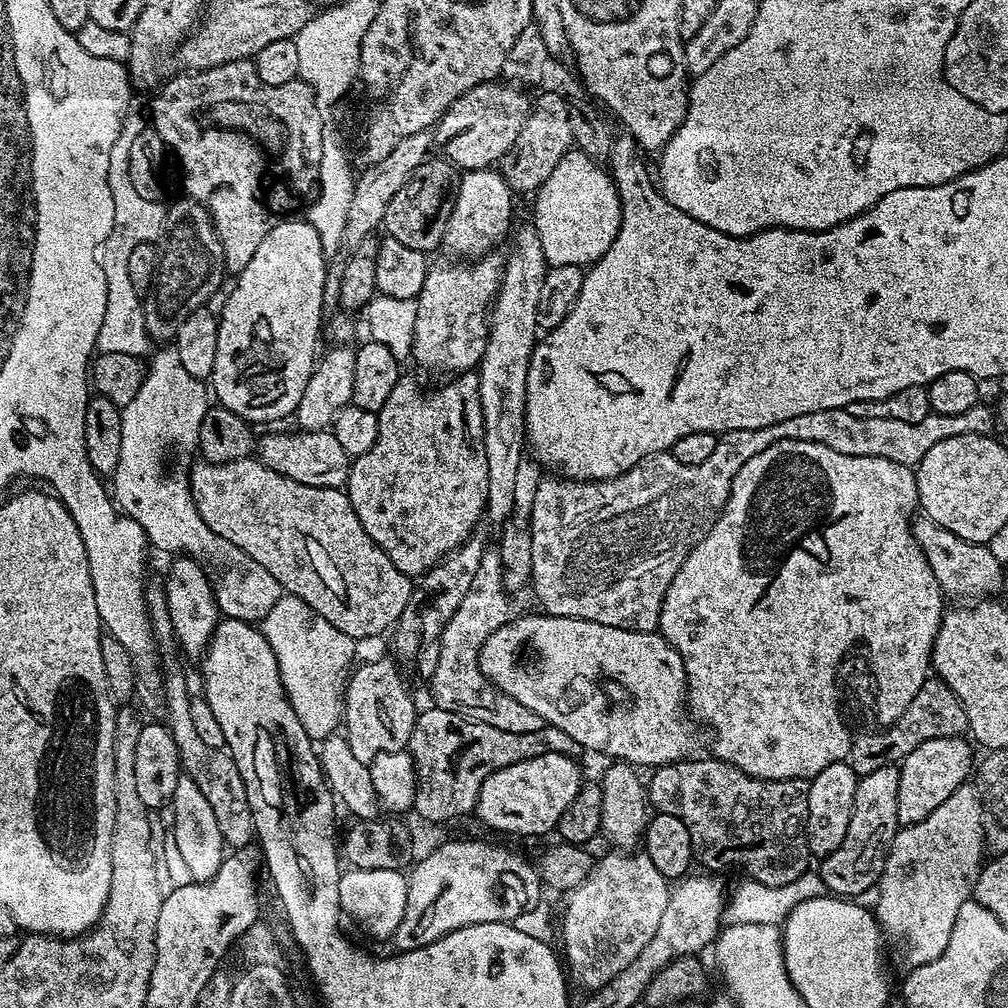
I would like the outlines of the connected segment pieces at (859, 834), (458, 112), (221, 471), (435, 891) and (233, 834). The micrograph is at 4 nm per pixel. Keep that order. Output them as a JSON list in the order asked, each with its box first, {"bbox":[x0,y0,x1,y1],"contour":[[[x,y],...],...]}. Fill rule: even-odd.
[{"bbox":[818,765,901,898],"contour":[[[897,765],[882,766],[874,774],[866,774],[856,781],[854,810],[846,838],[834,854],[819,861],[818,871],[824,887],[837,898],[860,898],[863,892],[871,893],[880,883],[880,875],[888,857],[888,847],[901,827],[898,822],[898,786],[900,770]]]},{"bbox":[432,81,531,171],"contour":[[[485,81],[472,87],[466,94],[453,102],[432,132],[433,143],[444,146],[443,157],[463,171],[472,171],[495,165],[516,144],[521,126],[531,113],[531,99],[519,87],[502,82]]]},{"bbox":[190,458,413,642],"contour":[[[258,458],[235,460],[229,464],[199,463],[193,466],[190,475],[190,499],[196,505],[202,522],[206,522],[214,534],[238,546],[238,550],[258,562],[258,566],[266,566],[266,570],[278,578],[282,588],[292,594],[301,591],[296,584],[294,564],[305,563],[306,557],[311,558],[313,567],[329,582],[323,591],[340,599],[340,604],[333,608],[325,607],[323,614],[326,622],[342,630],[342,634],[351,636],[357,642],[380,636],[407,610],[412,600],[413,581],[402,570],[398,570],[394,562],[390,562],[374,538],[370,538],[362,522],[358,522],[358,514],[354,514],[354,506],[347,491],[299,484],[294,482],[294,478],[286,478],[270,470]],[[305,539],[307,543],[302,546]]]},{"bbox":[390,840,542,953],"contour":[[[448,840],[440,844],[429,856],[424,856],[411,865],[407,873],[408,893],[406,910],[390,944],[397,953],[424,948],[446,934],[475,924],[507,924],[535,904],[541,903],[542,881],[539,871],[532,868],[516,852],[500,844],[487,844],[484,840]]]},{"bbox":[162,660,254,850],"contour":[[[172,660],[163,662],[162,668],[167,673],[162,708],[163,711],[168,711],[166,723],[178,746],[181,769],[187,776],[194,778],[194,783],[198,786],[198,790],[202,790],[206,802],[210,802],[214,810],[214,818],[218,822],[218,830],[222,830],[225,845],[232,850],[245,847],[253,839],[254,829],[252,811],[250,802],[246,798],[246,786],[242,782],[242,774],[238,774],[238,766],[234,758],[228,755],[224,748],[206,746],[206,742],[202,742],[202,737],[194,731],[194,722],[190,719],[190,702],[193,697],[184,685],[183,674],[172,672],[176,668],[175,662]]]}]

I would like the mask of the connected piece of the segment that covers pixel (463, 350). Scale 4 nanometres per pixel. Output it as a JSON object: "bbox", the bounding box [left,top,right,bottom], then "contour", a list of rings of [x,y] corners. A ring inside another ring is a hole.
{"bbox":[411,254,505,374],"contour":[[[489,254],[471,262],[452,262],[456,264],[440,264],[429,267],[426,274],[426,282],[422,282],[422,290],[416,295],[416,305],[418,306],[418,322],[414,324],[414,338],[412,339],[411,359],[416,360],[416,364],[420,368],[425,368],[428,372],[452,372],[448,374],[463,374],[473,371],[479,365],[482,354],[486,350],[486,342],[488,341],[488,326],[490,323],[490,309],[496,302],[496,291],[500,289],[500,279],[504,273],[505,257],[503,255]]]}

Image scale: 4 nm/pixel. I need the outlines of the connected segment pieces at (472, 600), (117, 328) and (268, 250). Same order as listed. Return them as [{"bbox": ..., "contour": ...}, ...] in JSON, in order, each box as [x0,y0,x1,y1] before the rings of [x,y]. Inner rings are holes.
[{"bbox":[430,551,545,734],"contour":[[[485,551],[481,566],[474,575],[474,582],[466,592],[466,598],[462,599],[458,610],[455,610],[453,616],[443,625],[444,633],[438,636],[441,654],[430,687],[432,696],[436,699],[433,700],[435,707],[450,710],[468,722],[494,726],[498,730],[514,734],[526,734],[545,727],[543,718],[534,714],[534,710],[526,710],[522,702],[514,702],[514,698],[492,685],[480,672],[478,663],[480,646],[490,634],[494,634],[494,630],[507,624],[513,615],[508,601],[510,596],[504,591],[499,551]]]},{"bbox":[96,116,166,357],"contour":[[[140,116],[123,117],[118,134],[114,138],[114,146],[110,146],[110,194],[114,194],[114,226],[110,234],[100,244],[96,253],[98,266],[106,278],[106,314],[102,318],[102,330],[98,330],[96,348],[100,352],[114,351],[119,354],[143,357],[144,347],[150,344],[146,330],[144,304],[141,293],[134,290],[130,282],[130,253],[134,246],[150,244],[161,239],[166,227],[166,208],[163,203],[143,199],[134,190],[130,178],[130,146],[134,138],[142,133],[146,120]]]},{"bbox":[210,219,330,424],"contour":[[[307,219],[284,220],[273,223],[271,230],[262,238],[262,246],[254,250],[254,258],[235,277],[236,289],[228,292],[228,301],[225,309],[218,317],[218,354],[214,354],[214,370],[210,377],[210,388],[223,407],[228,408],[234,414],[238,414],[243,420],[256,424],[268,424],[271,420],[280,420],[283,416],[291,417],[295,413],[298,402],[302,398],[302,390],[306,390],[306,382],[312,376],[312,369],[318,359],[316,352],[316,339],[322,336],[322,321],[325,319],[324,310],[324,283],[328,277],[330,268],[324,257],[322,242],[319,240],[319,234],[314,226],[308,223]]]}]

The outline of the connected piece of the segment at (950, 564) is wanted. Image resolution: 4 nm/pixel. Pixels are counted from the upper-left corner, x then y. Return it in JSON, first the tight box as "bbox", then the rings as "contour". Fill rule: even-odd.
{"bbox":[910,518,1006,602],"contour":[[[927,518],[913,519],[910,527],[920,553],[930,566],[930,570],[938,574],[941,589],[949,597],[961,596],[964,599],[961,601],[975,602],[981,598],[992,598],[997,595],[995,592],[1004,584],[1006,568],[998,562],[998,558],[994,558],[987,544],[966,542],[950,534],[950,530],[936,527],[934,521]]]}

